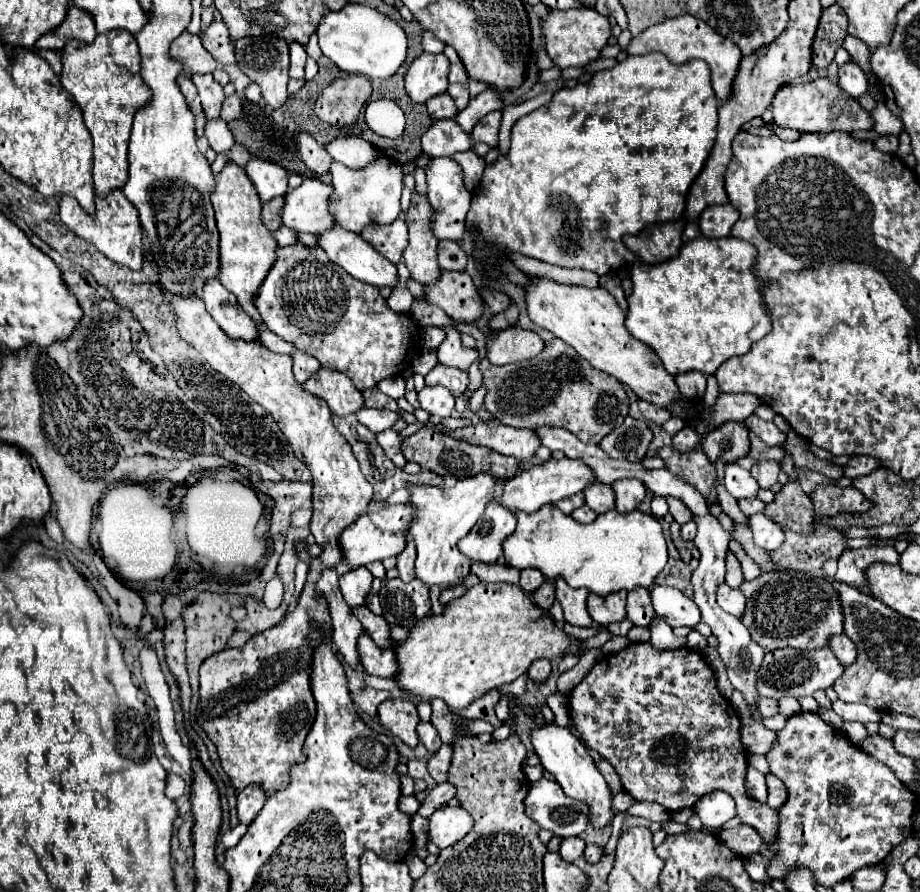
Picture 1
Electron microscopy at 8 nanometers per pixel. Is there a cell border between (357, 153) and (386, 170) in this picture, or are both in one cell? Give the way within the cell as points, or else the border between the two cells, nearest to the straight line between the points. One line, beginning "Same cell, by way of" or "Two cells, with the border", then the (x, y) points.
Two cells, with the border (333, 162), (344, 164), (346, 165), (346, 167), (349, 167), (349, 169), (364, 169), (371, 163), (380, 159), (380, 157), (382, 156)

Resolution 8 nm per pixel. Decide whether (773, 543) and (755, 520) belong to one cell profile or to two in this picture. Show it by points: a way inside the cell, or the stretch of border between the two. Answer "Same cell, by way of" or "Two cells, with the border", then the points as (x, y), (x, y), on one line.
Same cell, by way of (768, 529)

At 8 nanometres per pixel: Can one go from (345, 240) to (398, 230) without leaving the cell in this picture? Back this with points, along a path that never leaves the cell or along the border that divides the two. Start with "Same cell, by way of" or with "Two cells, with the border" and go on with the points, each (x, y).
Two cells, with the border (361, 234), (377, 252), (381, 253), (381, 256), (386, 257), (386, 259), (389, 259), (396, 265)

